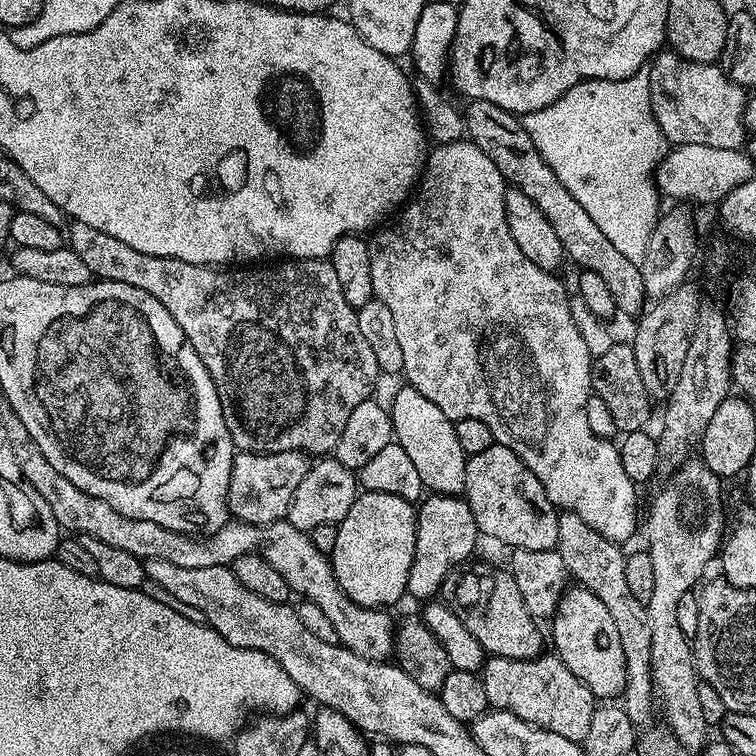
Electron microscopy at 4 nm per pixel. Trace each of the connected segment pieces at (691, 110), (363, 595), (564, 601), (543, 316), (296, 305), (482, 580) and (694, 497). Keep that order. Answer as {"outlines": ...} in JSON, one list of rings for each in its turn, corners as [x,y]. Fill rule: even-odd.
{"outlines":[[[[661,50],[646,68],[650,78],[650,106],[662,134],[673,145],[701,144],[729,147],[744,128],[745,89],[728,78],[723,67],[683,60],[677,52]]],[[[361,491],[359,495],[356,497],[356,501],[354,502],[354,506],[350,506],[350,511],[347,512],[346,518],[342,518],[342,522],[336,525],[336,529],[338,530],[338,539],[334,542],[334,550],[330,554],[330,559],[332,562],[332,569],[334,570],[334,574],[336,575],[336,581],[338,582],[338,586],[342,586],[342,590],[349,596],[351,600],[355,604],[361,604],[367,608],[378,608],[383,609],[385,606],[392,606],[388,604],[396,604],[400,599],[405,599],[407,590],[408,590],[408,579],[410,578],[410,566],[414,562],[414,542],[416,541],[416,513],[417,509],[414,507],[413,501],[406,500],[404,498],[398,498],[398,494],[378,494],[377,492],[366,492]]],[[[572,586],[565,591],[564,597],[560,599],[560,604],[556,608],[555,616],[551,617],[552,636],[550,632],[550,644],[554,647],[555,655],[559,656],[561,662],[589,688],[593,696],[600,702],[612,702],[623,697],[624,679],[626,678],[626,658],[622,655],[622,638],[618,638],[618,630],[614,627],[614,622],[610,618],[610,610],[602,606],[599,598],[594,598],[590,590],[582,586]]],[[[467,138],[441,144],[433,149],[433,152],[431,149],[427,153],[418,187],[407,201],[406,207],[391,221],[393,224],[389,228],[381,227],[375,233],[377,236],[368,240],[372,295],[388,307],[390,314],[394,314],[394,330],[398,333],[398,346],[402,350],[403,379],[408,379],[405,381],[414,390],[418,390],[422,398],[430,398],[430,402],[434,402],[434,406],[438,406],[438,410],[442,410],[446,418],[454,422],[462,418],[478,418],[478,422],[486,422],[486,426],[490,426],[493,441],[518,454],[518,458],[532,471],[534,478],[542,482],[542,490],[546,490],[546,498],[550,498],[552,505],[561,513],[578,514],[582,522],[594,526],[594,530],[598,530],[598,534],[602,534],[606,539],[625,542],[624,540],[630,539],[636,532],[638,485],[627,476],[626,469],[622,467],[619,447],[611,440],[598,438],[598,434],[594,434],[594,430],[590,430],[590,425],[586,422],[586,402],[589,396],[593,395],[592,361],[594,358],[590,350],[586,350],[586,341],[582,338],[582,334],[578,334],[578,326],[574,326],[570,292],[564,289],[563,282],[558,278],[559,275],[534,266],[534,262],[530,262],[530,258],[526,258],[526,254],[518,250],[514,237],[510,235],[510,226],[506,226],[506,202],[504,201],[506,181],[498,166],[490,162],[487,154]]],[[[73,223],[66,232],[67,247],[72,248],[75,254],[78,254],[82,261],[92,271],[93,277],[102,280],[113,280],[114,282],[126,282],[126,286],[138,286],[138,290],[146,290],[146,294],[154,294],[154,298],[158,298],[158,302],[162,302],[162,306],[166,306],[166,310],[170,310],[170,318],[174,318],[174,322],[178,322],[178,326],[182,326],[182,334],[184,339],[190,342],[190,346],[194,346],[194,350],[198,354],[198,358],[202,358],[202,362],[206,366],[206,370],[210,374],[210,378],[214,382],[214,386],[218,390],[218,398],[222,406],[222,418],[226,418],[226,430],[230,430],[230,438],[232,439],[233,449],[241,452],[302,452],[312,458],[320,458],[325,454],[331,453],[335,449],[338,438],[342,438],[342,430],[346,430],[346,421],[350,418],[350,414],[354,410],[354,406],[362,406],[362,402],[366,402],[373,395],[372,391],[376,388],[376,379],[381,379],[382,373],[378,362],[374,358],[374,354],[370,351],[370,346],[366,342],[366,338],[362,334],[362,330],[358,330],[358,318],[356,317],[356,309],[350,306],[350,302],[346,302],[346,297],[342,294],[342,286],[338,282],[338,274],[334,274],[334,266],[331,259],[321,258],[319,260],[293,260],[285,259],[277,268],[264,268],[268,266],[248,266],[245,272],[232,272],[236,270],[225,270],[220,266],[209,266],[207,264],[191,264],[190,262],[182,262],[178,258],[170,258],[169,256],[155,256],[154,254],[142,254],[142,250],[134,250],[134,246],[126,246],[126,242],[118,242],[118,238],[110,238],[110,234],[102,234],[102,230],[94,230],[94,226],[86,226],[85,224]]],[[[476,564],[472,572],[464,572],[458,576],[451,581],[451,603],[466,630],[470,630],[474,638],[478,638],[488,656],[533,660],[545,651],[545,633],[544,636],[540,633],[541,625],[536,617],[526,610],[522,594],[518,591],[518,582],[514,582],[511,571],[504,569],[503,572],[502,569],[491,568],[488,564]]],[[[689,458],[673,476],[667,477],[665,484],[668,485],[653,498],[648,508],[646,551],[654,566],[654,594],[650,594],[646,602],[650,618],[652,687],[663,723],[681,746],[696,754],[709,743],[710,725],[702,718],[692,642],[678,626],[677,605],[682,594],[693,591],[697,587],[695,584],[705,579],[708,563],[711,560],[713,563],[721,551],[726,536],[724,492],[720,489],[721,477],[712,473],[700,458]]]]}

